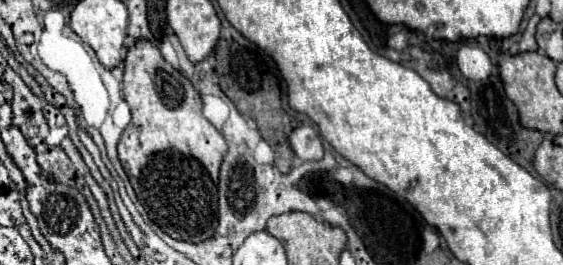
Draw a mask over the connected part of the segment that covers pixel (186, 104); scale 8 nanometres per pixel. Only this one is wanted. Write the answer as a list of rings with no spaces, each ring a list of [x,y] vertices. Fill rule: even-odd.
[[[136,40],[124,58],[124,100],[130,104],[132,120],[118,142],[118,158],[136,190],[138,200],[146,206],[148,216],[166,234],[178,240],[202,242],[208,240],[218,226],[218,172],[228,150],[224,136],[204,118],[200,94],[192,82],[172,68],[150,40]]]

